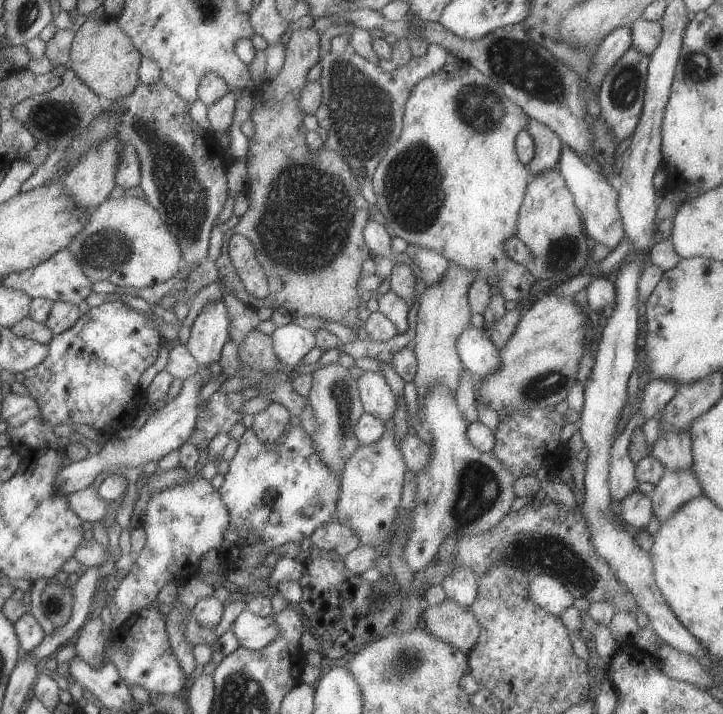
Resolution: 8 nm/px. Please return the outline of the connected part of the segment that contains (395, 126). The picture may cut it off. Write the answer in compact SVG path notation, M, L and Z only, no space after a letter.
M428 44L428 50L419 57L412 57L409 62L401 67L397 67L392 72L385 72L381 70L379 66L367 62L363 58L360 58L351 50L348 46L344 52L335 53L327 52L319 57L319 66L321 66L321 75L318 79L319 85L322 89L322 96L320 106L314 113L317 118L317 123L320 128L323 128L327 132L327 138L323 147L327 150L333 150L337 154L341 154L341 158L345 160L345 163L349 166L350 172L353 174L355 180L357 180L358 190L361 192L361 196L365 202L369 204L375 204L377 202L377 196L373 192L371 186L371 176L381 160L381 156L385 154L385 150L389 146L395 144L395 140L399 138L402 128L402 116L401 111L403 104L409 96L409 90L425 76L429 74L435 74L441 66L445 65L447 51L437 44Z

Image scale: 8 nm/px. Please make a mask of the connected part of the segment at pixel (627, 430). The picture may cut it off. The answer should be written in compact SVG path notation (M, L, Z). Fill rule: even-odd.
M639 412L631 415L625 428L613 440L611 452L609 452L609 472L607 472L607 484L613 505L627 496L627 492L633 492L638 487L635 480L635 466L628 454L628 445L631 433L635 428L642 427L645 419Z

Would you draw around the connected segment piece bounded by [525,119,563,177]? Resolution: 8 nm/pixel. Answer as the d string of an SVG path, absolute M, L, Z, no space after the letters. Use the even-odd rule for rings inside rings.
M531 119L527 120L525 129L535 144L534 156L527 166L530 177L559 167L560 149L563 146L559 138L547 126Z

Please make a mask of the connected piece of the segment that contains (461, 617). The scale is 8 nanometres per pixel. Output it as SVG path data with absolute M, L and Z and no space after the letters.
M444 599L437 606L424 605L421 624L433 636L466 656L476 644L479 624L470 610Z

